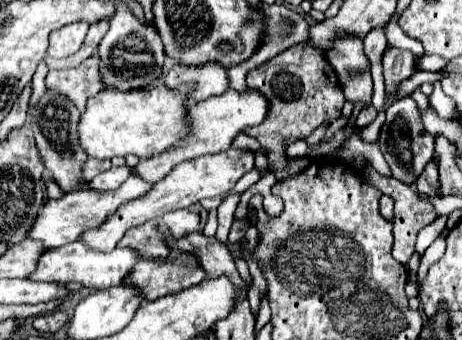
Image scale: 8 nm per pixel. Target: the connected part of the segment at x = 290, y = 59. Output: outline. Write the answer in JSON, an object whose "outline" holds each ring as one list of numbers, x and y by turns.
{"outline":[[300,44,284,50,272,62,264,62,256,70,250,70,246,76,248,88,260,88,270,100,270,112,264,122,252,130,244,130,248,136,254,136,264,148,270,164,270,170,277,181,303,171,309,164,307,159,290,159,286,156,286,148,290,142,308,138,318,126,328,126,340,118,345,96,340,90,340,82,336,78,334,68,328,64,322,50]]}

